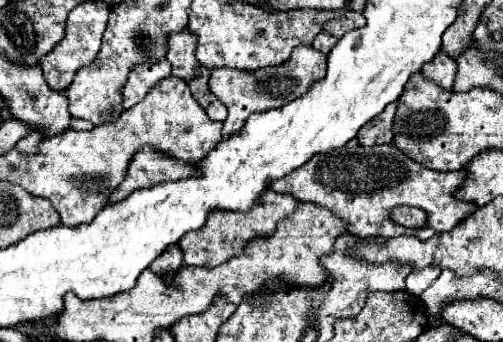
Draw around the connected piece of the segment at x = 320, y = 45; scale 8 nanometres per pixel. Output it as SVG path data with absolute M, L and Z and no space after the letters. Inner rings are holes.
M322 31L322 33L320 33L316 39L314 39L314 43L312 43L312 45L314 45L314 47L320 51L320 53L328 55L328 53L332 51L332 47L336 45L336 41L338 41L336 37L332 37L330 33L324 33L324 31Z

